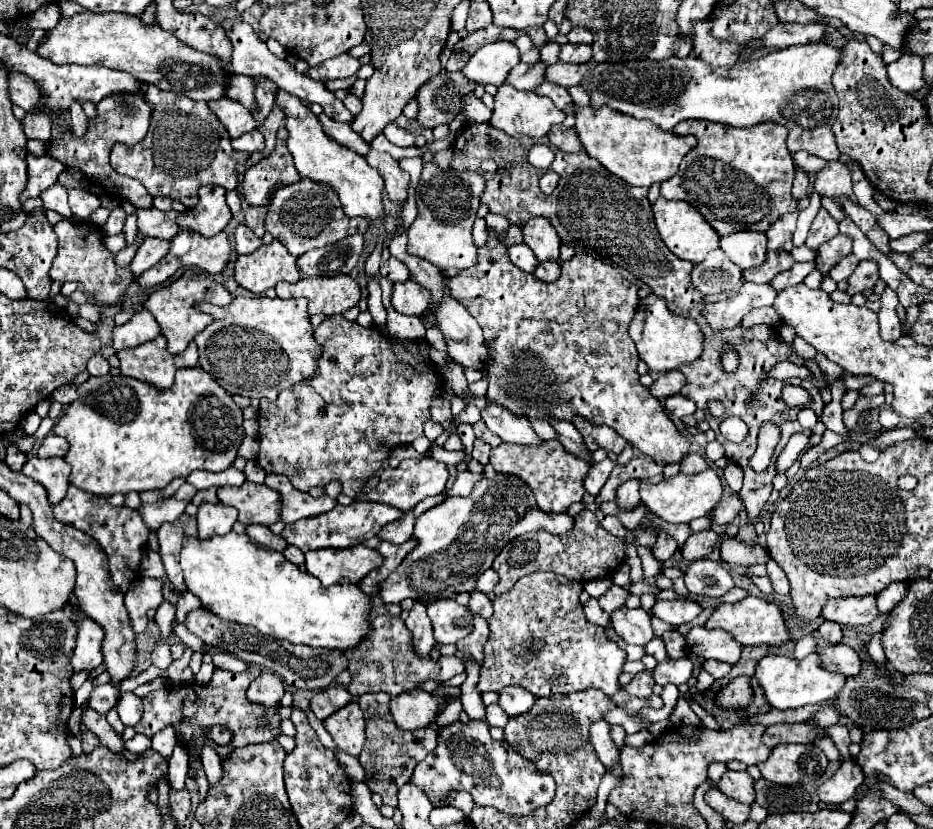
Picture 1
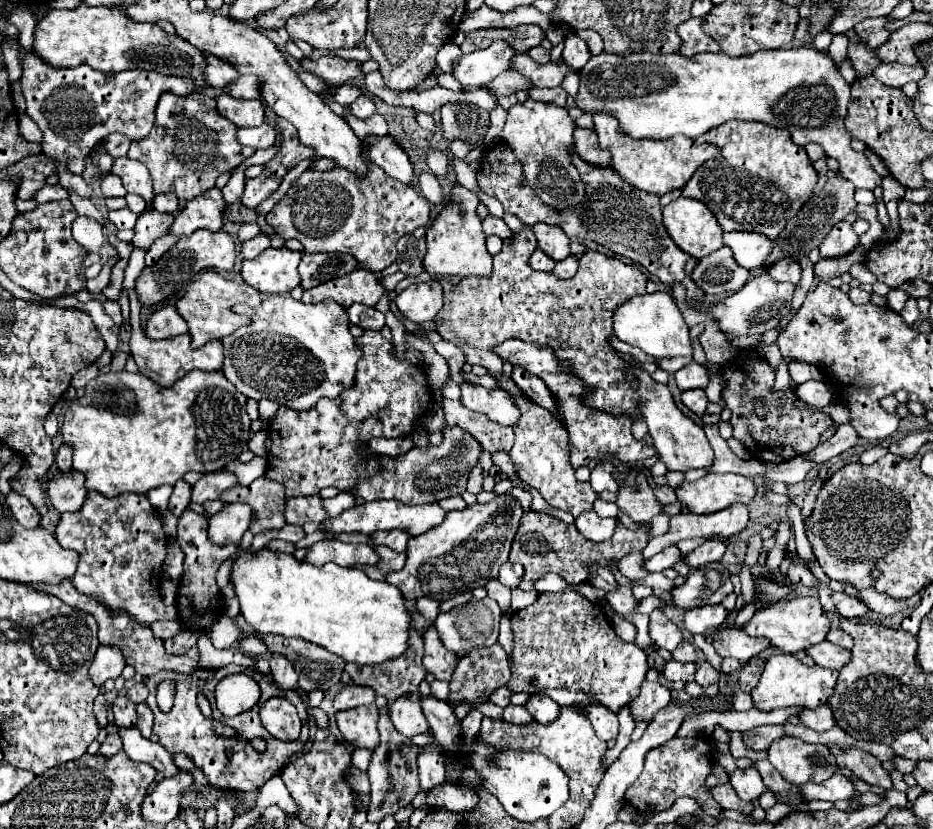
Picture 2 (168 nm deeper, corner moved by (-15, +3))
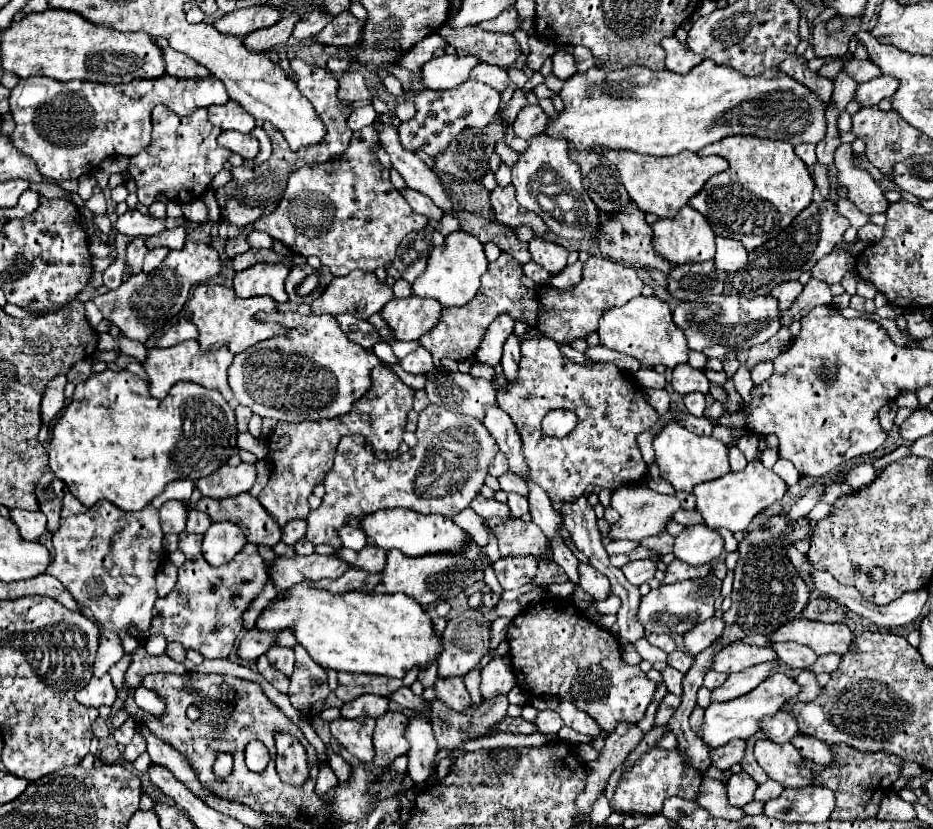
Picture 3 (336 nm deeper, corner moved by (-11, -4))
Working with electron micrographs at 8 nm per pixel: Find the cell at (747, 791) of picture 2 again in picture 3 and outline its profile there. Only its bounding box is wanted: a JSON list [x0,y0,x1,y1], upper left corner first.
[727,772,757,806]

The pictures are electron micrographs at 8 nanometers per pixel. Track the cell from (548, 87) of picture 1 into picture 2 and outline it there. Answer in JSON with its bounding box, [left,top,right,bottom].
[529,87,567,107]

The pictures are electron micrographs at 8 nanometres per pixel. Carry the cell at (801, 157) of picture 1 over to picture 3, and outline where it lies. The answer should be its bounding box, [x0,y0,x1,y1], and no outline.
[795,144,815,168]

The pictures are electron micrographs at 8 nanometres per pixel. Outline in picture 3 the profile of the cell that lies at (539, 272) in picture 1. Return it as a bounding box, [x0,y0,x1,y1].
[551,262,581,288]

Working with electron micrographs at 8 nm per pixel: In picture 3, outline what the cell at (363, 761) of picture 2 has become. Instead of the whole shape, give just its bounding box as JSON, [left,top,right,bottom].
[373,710,409,768]

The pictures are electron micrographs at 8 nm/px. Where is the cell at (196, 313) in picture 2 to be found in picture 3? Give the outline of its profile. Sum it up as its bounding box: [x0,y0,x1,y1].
[185,284,285,354]

